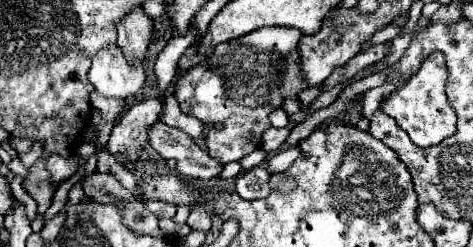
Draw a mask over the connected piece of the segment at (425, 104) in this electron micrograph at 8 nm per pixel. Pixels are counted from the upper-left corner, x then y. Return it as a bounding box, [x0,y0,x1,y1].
[382,52,456,148]

